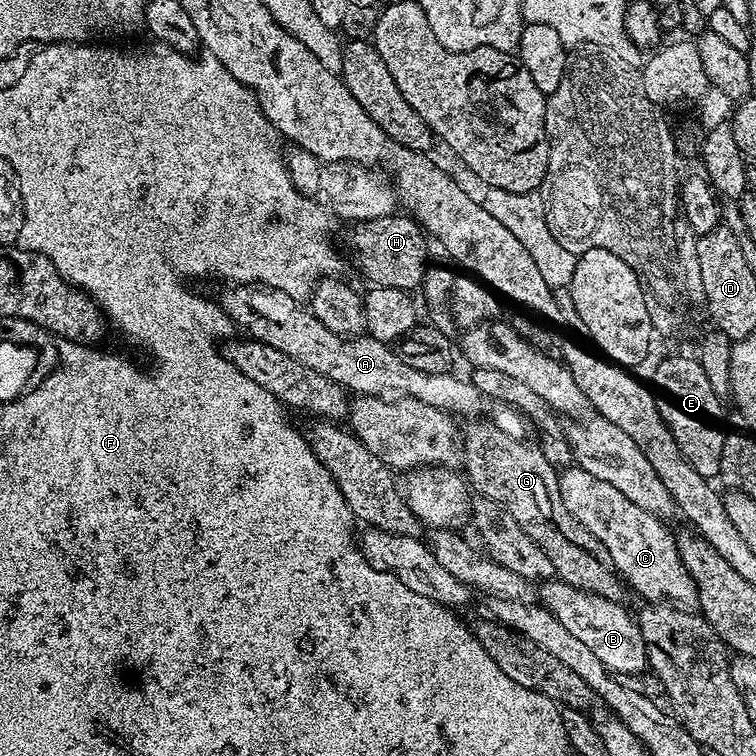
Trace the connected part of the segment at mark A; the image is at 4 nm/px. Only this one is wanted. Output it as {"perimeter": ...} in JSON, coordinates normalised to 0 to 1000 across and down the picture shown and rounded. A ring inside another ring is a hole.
{"perimeter":[[[315,376],[298,381],[302,382],[298,384],[296,393],[290,393],[288,401],[308,430],[323,438],[319,440],[327,442],[332,448],[347,452],[352,458],[362,458],[362,463],[373,463],[373,468],[384,468],[384,474],[399,479],[399,484],[410,484],[410,489],[437,500],[462,520],[466,517],[466,521],[503,524],[512,520],[508,517],[515,513],[519,517],[515,520],[545,524],[550,529],[557,529],[560,534],[566,534],[571,540],[582,540],[583,544],[594,548],[610,545],[614,550],[624,550],[619,553],[634,552],[630,549],[639,542],[640,534],[643,536],[634,516],[618,501],[607,503],[606,499],[598,497],[599,495],[570,497],[548,489],[537,484],[537,479],[532,479],[532,474],[524,470],[515,456],[505,454],[504,450],[496,450],[493,444],[472,442],[464,447],[456,447],[442,442],[442,437],[431,437],[431,431],[426,431],[426,426],[421,426],[421,421],[414,418],[403,403],[401,407],[390,397],[393,393],[388,388],[374,386],[370,381],[351,381],[336,376]]]}

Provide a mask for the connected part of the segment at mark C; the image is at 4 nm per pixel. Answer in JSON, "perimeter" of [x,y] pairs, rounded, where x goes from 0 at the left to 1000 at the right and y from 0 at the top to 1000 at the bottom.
{"perimeter":[[[765,616],[753,624],[742,623],[738,630],[741,652],[749,675],[765,689],[774,704],[788,714],[802,731],[811,753],[821,769],[831,772],[857,796],[888,796],[894,802],[915,802],[922,798],[921,774],[913,765],[899,730],[894,726],[896,713],[878,700],[874,684],[851,677],[828,653],[812,648],[807,638],[775,627]]]}

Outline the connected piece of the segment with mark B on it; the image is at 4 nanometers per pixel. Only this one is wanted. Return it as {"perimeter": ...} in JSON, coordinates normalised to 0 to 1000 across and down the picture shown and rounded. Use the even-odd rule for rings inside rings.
{"perimeter":[[[725,765],[713,774],[713,798],[729,810],[759,844],[775,849],[775,854],[816,896],[829,897],[851,890],[857,884],[857,861],[847,837],[843,819],[824,804],[824,798],[802,794],[784,783],[757,778],[739,765]]]}

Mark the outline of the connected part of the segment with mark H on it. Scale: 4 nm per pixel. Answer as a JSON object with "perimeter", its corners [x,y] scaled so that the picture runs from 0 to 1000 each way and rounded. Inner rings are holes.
{"perimeter":[[[520,283],[478,291],[462,302],[466,302],[460,307],[460,333],[466,337],[466,349],[488,370],[488,377],[536,384],[554,382],[560,377],[561,358],[569,352],[567,319],[561,303],[544,286]]]}

